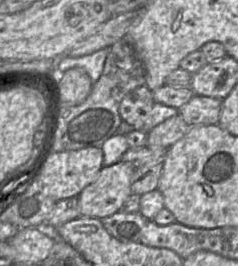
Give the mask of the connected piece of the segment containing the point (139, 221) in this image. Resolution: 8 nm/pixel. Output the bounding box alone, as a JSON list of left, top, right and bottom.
[101,210,147,242]

